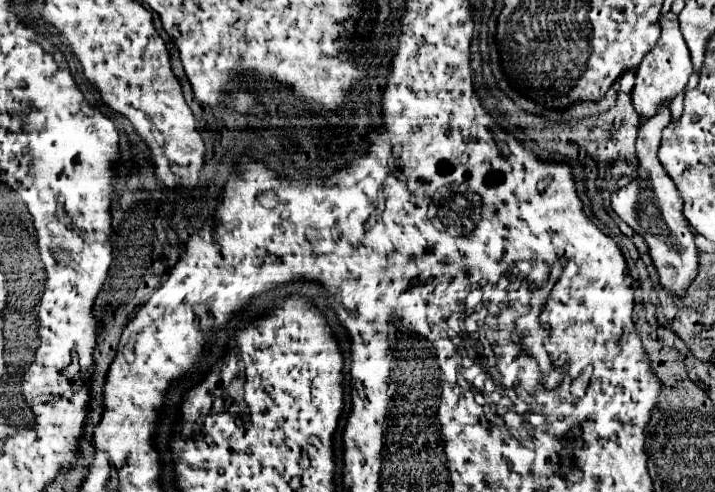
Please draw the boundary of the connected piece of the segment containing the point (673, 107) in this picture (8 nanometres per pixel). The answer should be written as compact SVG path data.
M679 93L670 104L670 112L671 112L671 121L677 122L682 115L683 112L683 104L684 104L684 96L685 93Z

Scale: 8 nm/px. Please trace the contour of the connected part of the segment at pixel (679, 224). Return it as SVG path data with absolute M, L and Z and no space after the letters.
M669 107L659 109L659 113L639 127L637 151L635 157L639 161L639 175L629 185L621 187L611 197L611 209L625 221L637 235L641 235L649 247L649 257L657 269L659 285L669 291L669 295L677 301L683 299L689 285L697 277L699 265L699 249L695 245L695 235L691 233L687 219L683 215L683 199L677 191L677 185L657 159L657 149L661 143L661 131L669 125Z

